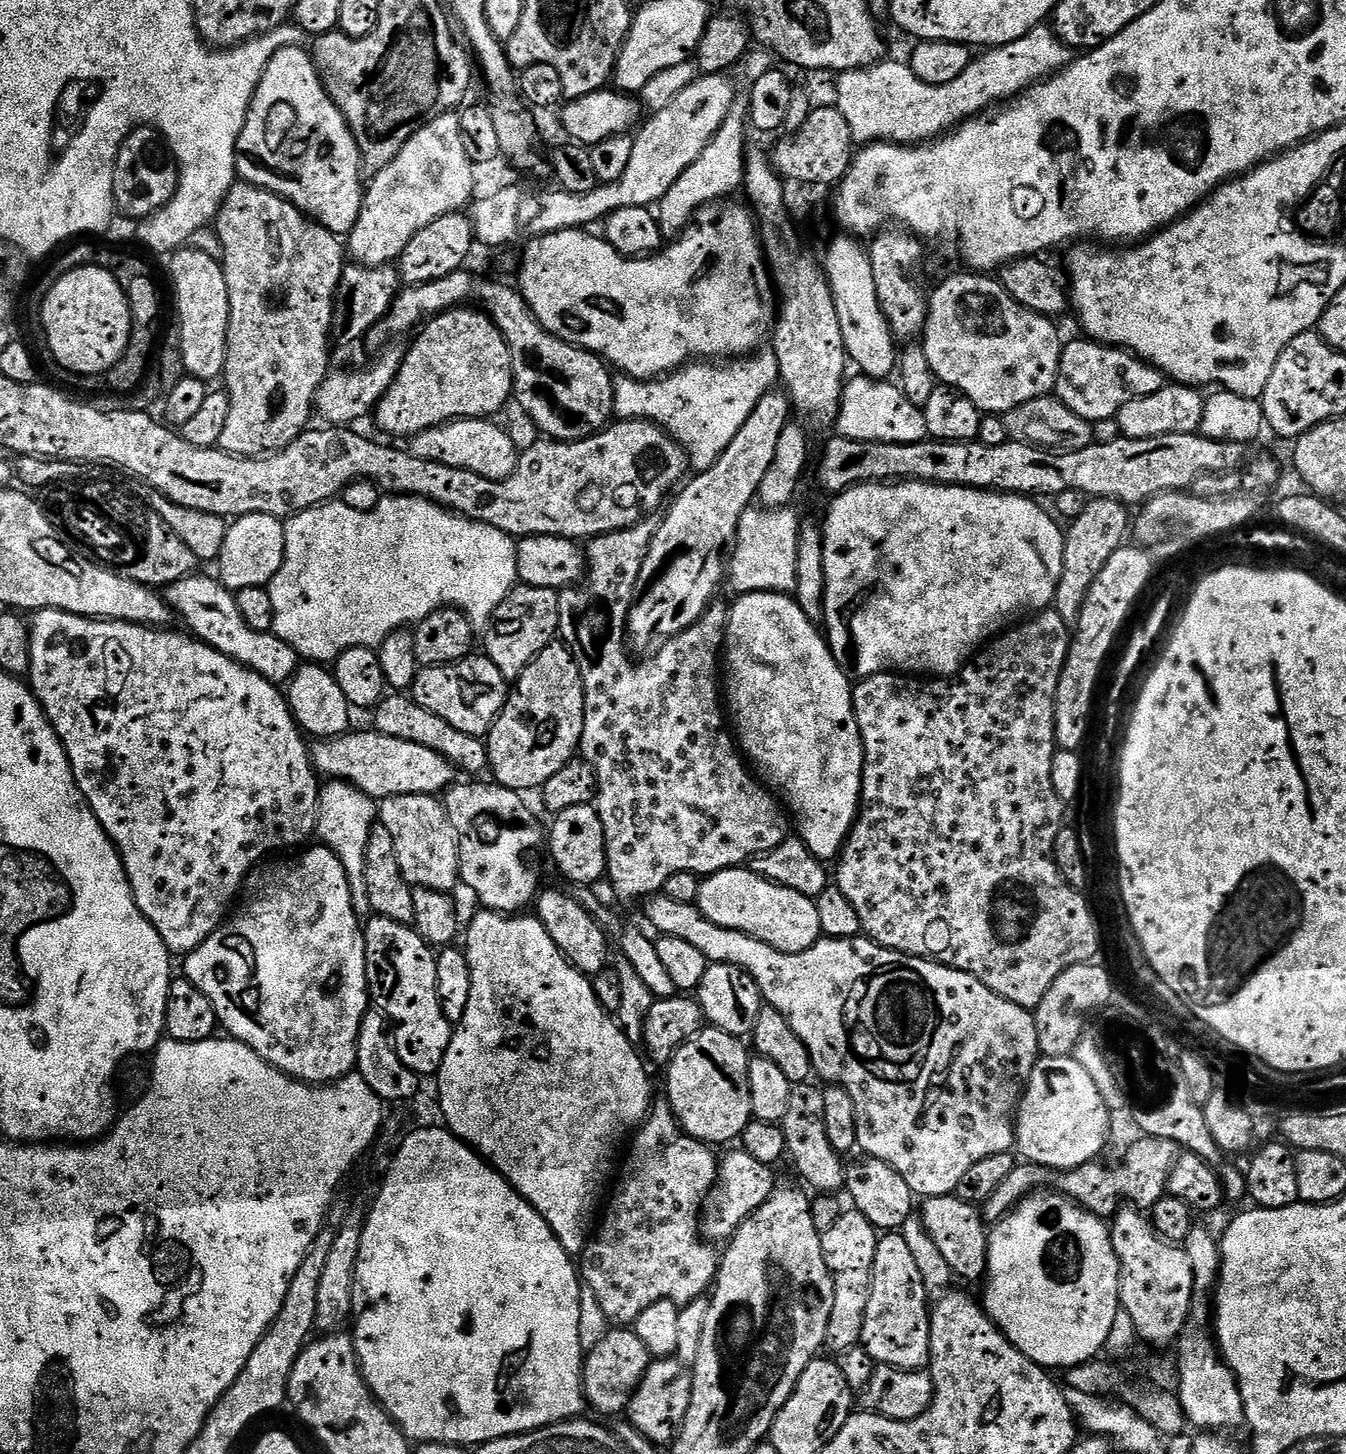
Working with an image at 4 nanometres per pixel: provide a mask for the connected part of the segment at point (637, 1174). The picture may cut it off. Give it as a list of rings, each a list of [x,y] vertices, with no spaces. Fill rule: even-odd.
[[[657,1103],[649,1111],[648,1119],[636,1129],[631,1137],[630,1145],[632,1149],[628,1152],[628,1161],[624,1164],[624,1177],[616,1184],[616,1193],[612,1196],[612,1201],[607,1204],[602,1212],[602,1219],[595,1229],[594,1235],[589,1239],[584,1251],[578,1257],[578,1271],[583,1283],[594,1290],[594,1298],[598,1298],[598,1306],[602,1306],[602,1314],[606,1314],[609,1325],[612,1326],[632,1326],[636,1319],[644,1310],[654,1306],[654,1302],[669,1300],[675,1304],[685,1306],[690,1302],[701,1299],[715,1285],[716,1271],[720,1269],[719,1251],[715,1252],[713,1245],[702,1235],[702,1209],[709,1199],[710,1193],[718,1183],[718,1156],[715,1156],[713,1149],[704,1144],[701,1140],[695,1140],[689,1136],[679,1124],[676,1123],[676,1116],[672,1113],[671,1107],[667,1103]]]

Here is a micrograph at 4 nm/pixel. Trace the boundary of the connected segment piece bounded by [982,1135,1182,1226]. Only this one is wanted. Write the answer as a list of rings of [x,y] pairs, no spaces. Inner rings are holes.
[[[1141,1135],[1139,1139],[1129,1146],[1128,1157],[1121,1164],[1108,1165],[1093,1162],[1077,1168],[1053,1170],[1031,1162],[1017,1163],[1010,1178],[1006,1178],[1006,1182],[1002,1182],[1002,1186],[998,1186],[998,1190],[994,1190],[994,1194],[990,1194],[990,1198],[982,1205],[985,1225],[999,1224],[1027,1196],[1047,1188],[1059,1192],[1061,1196],[1068,1197],[1075,1204],[1079,1204],[1086,1211],[1101,1218],[1115,1216],[1127,1204],[1140,1210],[1150,1210],[1166,1195],[1170,1170],[1180,1157],[1182,1149],[1170,1138]]]

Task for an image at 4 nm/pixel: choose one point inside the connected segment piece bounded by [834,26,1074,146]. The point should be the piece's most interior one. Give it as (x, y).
(885, 103)

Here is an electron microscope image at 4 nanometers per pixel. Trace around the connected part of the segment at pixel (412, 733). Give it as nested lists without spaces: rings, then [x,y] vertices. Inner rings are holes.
[[[388,694],[376,705],[375,731],[386,734],[390,738],[402,738],[402,742],[418,742],[418,746],[430,746],[438,754],[442,754],[461,773],[480,772],[488,768],[488,745],[481,737],[462,734],[462,730],[454,730],[450,722],[442,722],[438,714],[430,714],[430,710],[422,710],[418,702],[414,702],[408,694]]]

